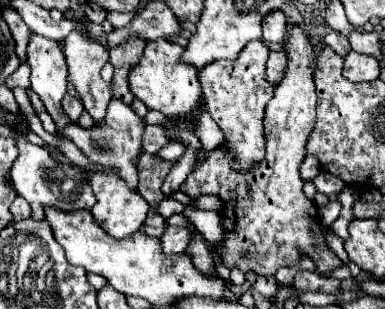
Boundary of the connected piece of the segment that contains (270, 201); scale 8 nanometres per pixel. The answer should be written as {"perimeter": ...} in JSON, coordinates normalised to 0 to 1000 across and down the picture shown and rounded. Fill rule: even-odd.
{"perimeter":[[[779,78],[748,91],[738,129],[738,168],[748,188],[743,239],[717,278],[706,324],[686,362],[686,453],[691,511],[655,550],[623,557],[603,544],[608,505],[587,479],[556,479],[535,498],[530,524],[488,563],[468,621],[504,641],[519,628],[566,634],[582,654],[571,680],[577,712],[577,809],[597,854],[613,854],[629,880],[660,880],[665,893],[706,893],[722,867],[774,861],[784,828],[805,828],[826,887],[852,887],[888,861],[883,835],[852,803],[842,777],[842,738],[826,706],[826,673],[795,641],[779,576],[779,531],[795,505],[795,460],[821,401],[821,291],[816,233],[826,168],[816,162],[800,110]],[[623,809],[649,816],[644,854],[613,835]]]}

